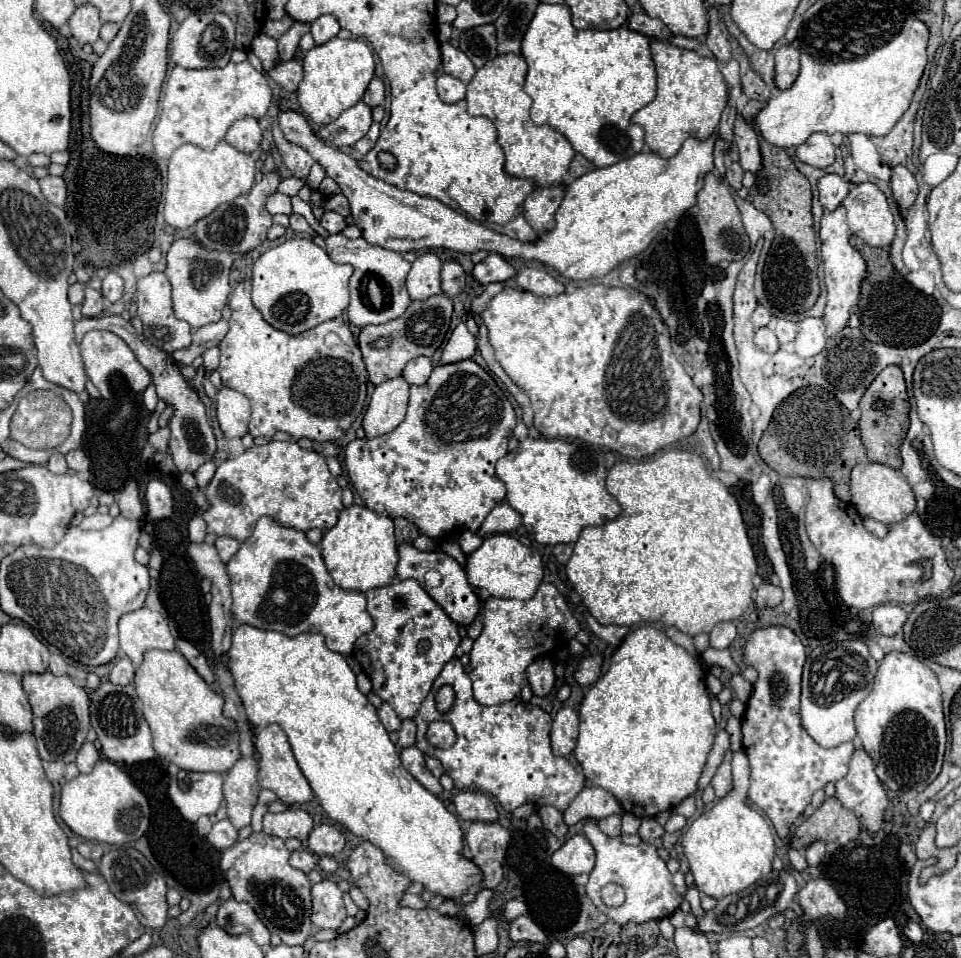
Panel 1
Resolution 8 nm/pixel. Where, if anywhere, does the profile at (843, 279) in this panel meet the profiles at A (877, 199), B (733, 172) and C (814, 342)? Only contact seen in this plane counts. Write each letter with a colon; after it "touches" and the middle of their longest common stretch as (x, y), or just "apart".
A: touches (845, 216)
B: apart
C: touches (826, 327)

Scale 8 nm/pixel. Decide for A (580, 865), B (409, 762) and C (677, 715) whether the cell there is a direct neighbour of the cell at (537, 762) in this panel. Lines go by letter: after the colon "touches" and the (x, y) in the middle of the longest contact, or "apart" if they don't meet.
A: apart
B: touches (419, 749)
C: touches (580, 770)

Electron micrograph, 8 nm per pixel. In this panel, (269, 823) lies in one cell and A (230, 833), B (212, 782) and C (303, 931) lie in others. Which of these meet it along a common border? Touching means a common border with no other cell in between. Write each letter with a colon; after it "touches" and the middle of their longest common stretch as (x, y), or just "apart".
A: apart
B: apart
C: touches (273, 835)

